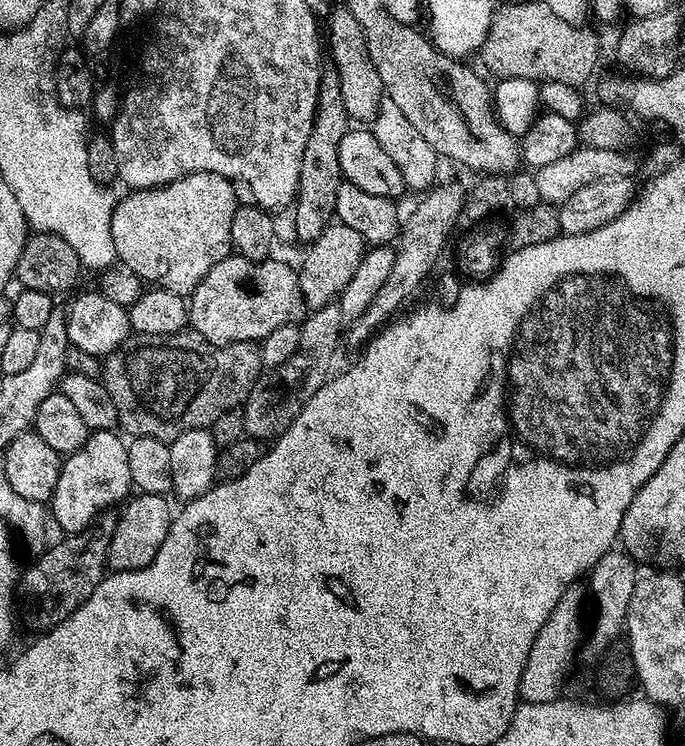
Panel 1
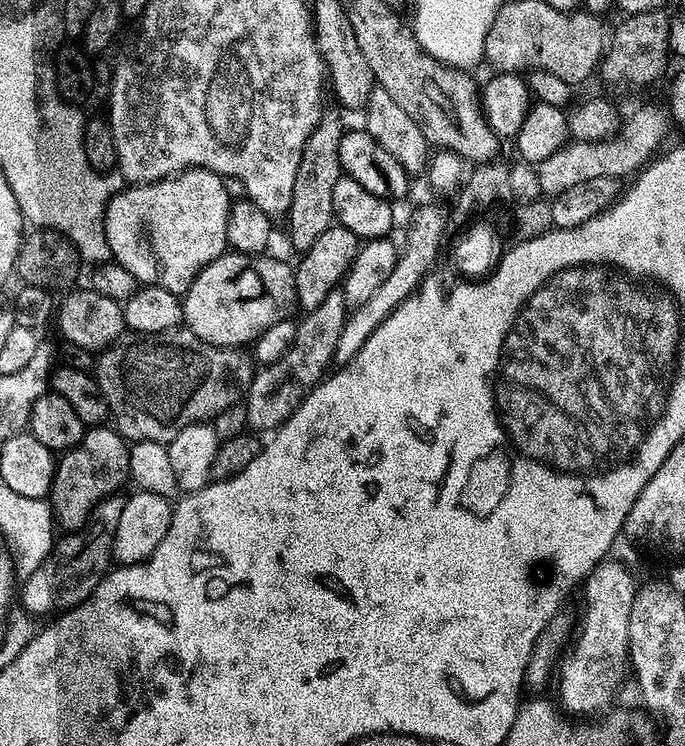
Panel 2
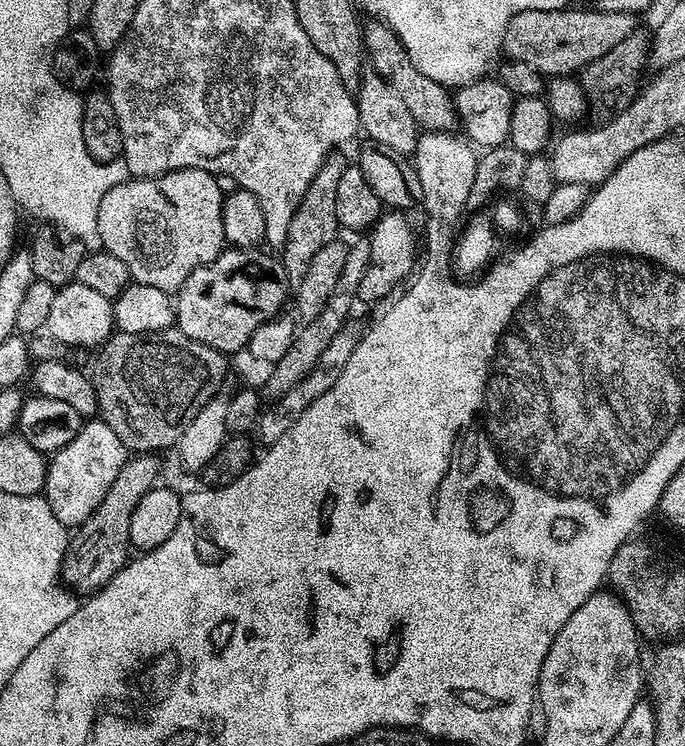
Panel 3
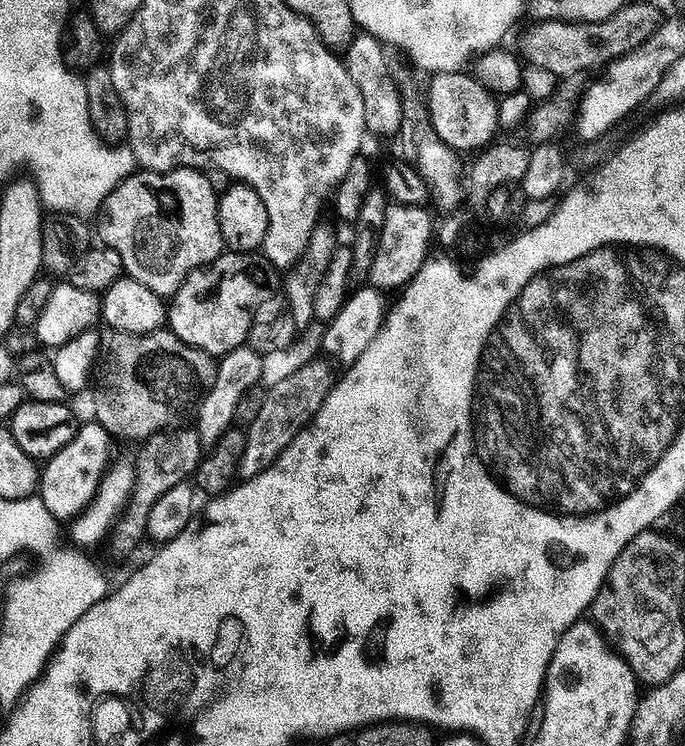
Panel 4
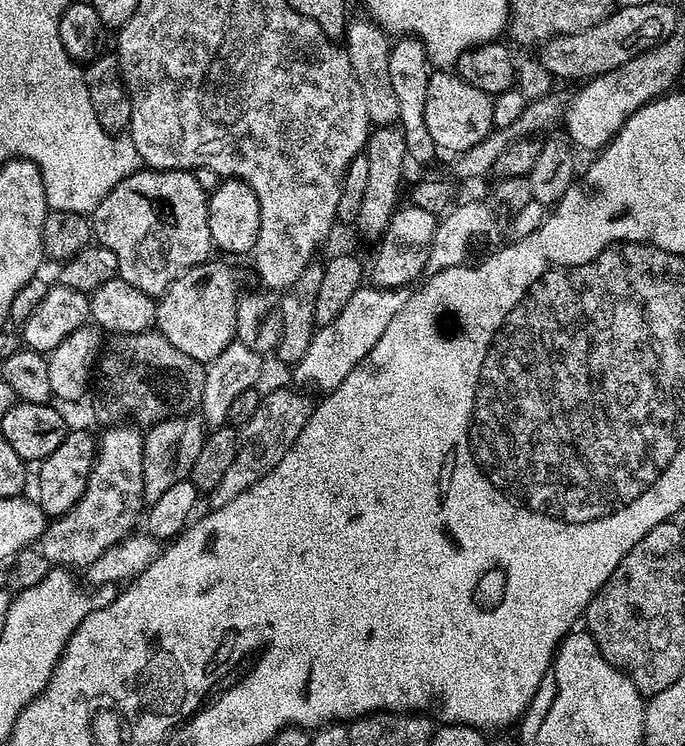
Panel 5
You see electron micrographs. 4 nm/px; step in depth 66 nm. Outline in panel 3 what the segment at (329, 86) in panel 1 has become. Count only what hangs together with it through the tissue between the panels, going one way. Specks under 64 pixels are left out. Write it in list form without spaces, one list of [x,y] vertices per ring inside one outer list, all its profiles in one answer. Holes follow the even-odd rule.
[[[336,158],[325,161],[318,174],[312,179],[311,186],[307,188],[302,202],[296,208],[294,219],[290,222],[290,230],[287,231],[287,242],[282,245],[282,253],[280,253],[286,279],[291,285],[300,284],[314,254],[322,246],[326,246],[330,241],[337,239],[339,235],[340,227],[335,209],[335,191],[338,188],[338,181],[343,169],[343,165],[339,164]]]

